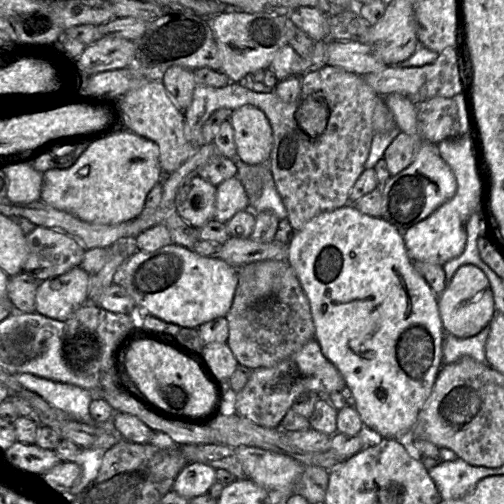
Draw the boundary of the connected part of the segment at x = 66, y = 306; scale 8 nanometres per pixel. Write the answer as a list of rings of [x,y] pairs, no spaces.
[[[80,266],[39,282],[35,312],[66,322],[87,301],[89,274]]]

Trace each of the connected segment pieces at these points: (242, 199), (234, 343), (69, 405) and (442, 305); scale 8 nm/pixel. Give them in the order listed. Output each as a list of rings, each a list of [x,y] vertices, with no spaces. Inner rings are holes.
[[[238,176],[216,187],[215,220],[227,223],[237,212],[248,208],[249,197]]]
[[[264,260],[237,267],[237,288],[232,306],[225,317],[229,327],[227,345],[238,364],[251,370],[274,366],[315,338],[309,301],[293,268],[286,260]]]
[[[19,373],[15,377],[24,388],[37,393],[53,407],[68,413],[76,420],[93,423],[89,413],[92,401],[90,390],[33,374]]]
[[[465,264],[458,268],[439,295],[437,303],[444,331],[460,338],[478,334],[489,325],[496,313],[489,281],[483,271],[472,264]]]

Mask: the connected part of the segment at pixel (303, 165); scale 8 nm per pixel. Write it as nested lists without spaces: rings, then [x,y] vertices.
[[[326,65],[321,69],[309,71],[303,76],[301,76],[301,92],[298,98],[294,102],[290,102],[290,103],[283,102],[274,93],[274,91],[271,91],[269,93],[256,93],[240,85],[238,82],[230,82],[228,85],[224,87],[219,87],[219,88],[197,84],[194,89],[191,104],[183,112],[184,133],[188,142],[190,143],[190,140],[193,140],[193,143],[195,145],[197,131],[202,131],[202,127],[204,123],[215,111],[222,109],[222,108],[229,108],[232,111],[234,111],[244,105],[252,105],[252,106],[259,108],[265,113],[265,115],[267,116],[270,122],[270,125],[272,128],[272,134],[273,134],[273,147],[272,147],[272,152],[270,154],[270,158],[268,161],[268,166],[273,176],[276,188],[286,208],[286,211],[288,214],[287,218],[292,228],[295,231],[301,230],[308,221],[310,221],[311,219],[313,219],[314,217],[316,217],[322,212],[334,210],[336,208],[343,207],[345,205],[350,204],[350,201],[349,201],[350,191],[352,190],[355,182],[357,181],[357,179],[359,178],[363,170],[365,170],[364,165],[369,156],[374,134],[378,132],[385,132],[385,131],[391,130],[396,126],[393,115],[390,109],[387,107],[384,97],[377,95],[376,92],[366,83],[363,76],[352,73],[352,72],[348,72],[340,67]]]

